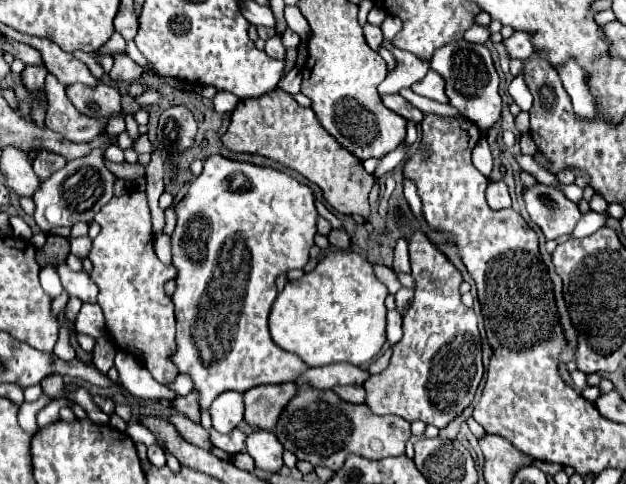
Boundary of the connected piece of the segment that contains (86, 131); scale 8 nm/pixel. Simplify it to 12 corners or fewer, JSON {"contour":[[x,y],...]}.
{"contour":[[53,74],[45,126],[71,142],[91,142],[103,134],[111,114],[95,122],[79,114]]}

